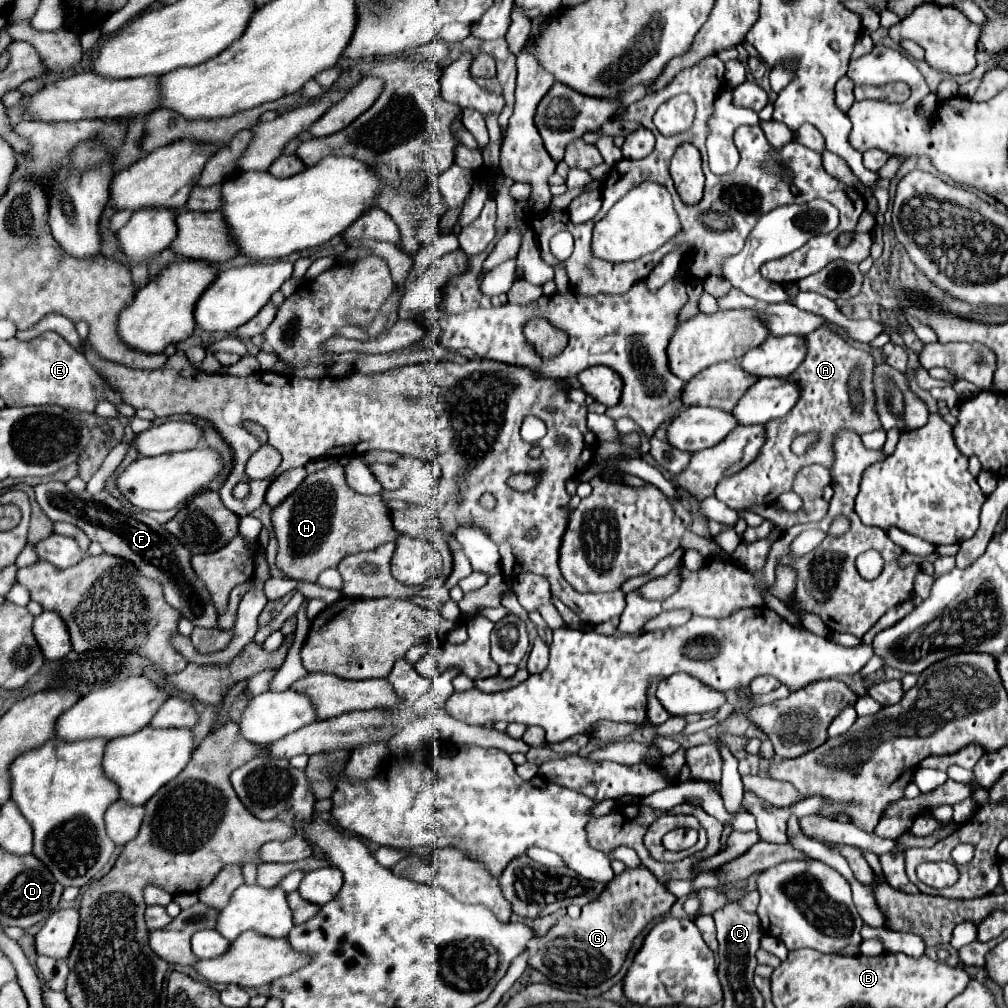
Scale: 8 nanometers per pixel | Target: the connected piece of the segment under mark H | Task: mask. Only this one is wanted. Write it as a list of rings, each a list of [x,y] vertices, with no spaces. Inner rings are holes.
[[[334,462],[326,470],[320,470],[316,474],[308,474],[308,478],[284,500],[280,506],[272,510],[272,524],[274,532],[278,538],[278,568],[294,580],[302,582],[316,582],[316,576],[326,570],[326,568],[336,568],[340,560],[348,554],[356,552],[368,552],[380,542],[396,540],[396,552],[394,552],[394,578],[402,582],[404,574],[404,564],[414,566],[414,574],[420,574],[420,568],[426,568],[424,576],[434,576],[428,574],[428,568],[434,568],[440,572],[442,558],[440,554],[432,548],[428,540],[412,540],[412,538],[402,538],[396,534],[392,528],[390,512],[382,500],[380,494],[374,496],[364,496],[354,492],[346,484],[344,476],[344,466]]]

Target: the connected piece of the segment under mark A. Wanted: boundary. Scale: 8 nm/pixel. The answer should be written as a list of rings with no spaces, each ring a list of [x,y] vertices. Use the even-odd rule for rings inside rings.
[[[818,328],[816,332],[810,332],[804,336],[808,340],[808,356],[804,364],[790,376],[790,380],[796,380],[802,384],[802,394],[798,404],[788,412],[788,416],[776,418],[768,422],[768,440],[760,452],[760,456],[744,468],[744,472],[738,472],[738,476],[730,476],[728,480],[722,480],[716,486],[716,498],[724,502],[726,506],[734,510],[744,510],[750,504],[774,504],[780,494],[792,490],[794,476],[812,464],[820,464],[824,468],[832,468],[834,464],[834,452],[832,452],[832,442],[840,430],[854,430],[858,436],[866,432],[874,432],[880,428],[880,420],[876,414],[876,396],[874,396],[874,384],[872,384],[872,372],[874,372],[874,358],[870,350],[860,348],[844,340],[840,334],[832,332],[830,328]],[[854,366],[862,366],[864,370],[864,394],[866,402],[860,414],[854,414],[850,404],[848,404],[848,394],[846,394],[846,380],[848,374]],[[816,430],[820,434],[820,440],[816,446],[804,454],[796,456],[790,450],[790,444],[796,436]]]

